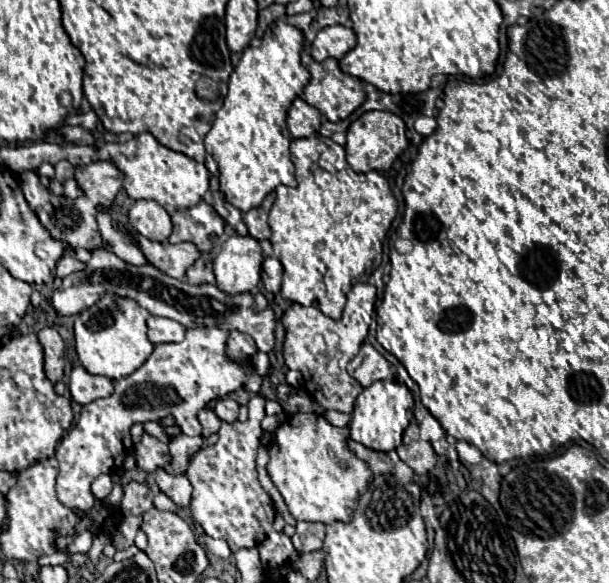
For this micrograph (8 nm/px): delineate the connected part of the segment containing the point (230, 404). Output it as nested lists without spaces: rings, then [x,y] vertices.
[[[219,399],[217,405],[215,405],[215,413],[219,419],[223,421],[235,421],[237,419],[237,413],[239,413],[239,403],[233,401],[233,399]]]

